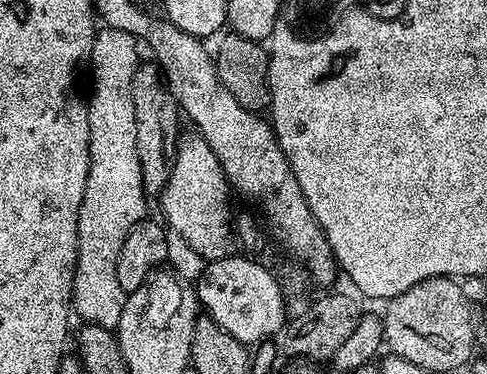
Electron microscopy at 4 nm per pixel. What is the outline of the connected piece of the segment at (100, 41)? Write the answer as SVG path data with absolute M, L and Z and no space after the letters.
M102 28L94 35L89 69L94 69L94 87L88 90L88 124L90 125L90 171L86 177L84 200L78 213L78 263L74 273L74 287L70 293L72 310L85 323L105 330L117 331L120 316L124 313L127 291L120 288L116 280L116 260L128 232L137 222L147 217L148 195L142 189L140 156L136 156L136 108L132 108L132 76L136 72L140 55L139 43L134 35L123 30Z

